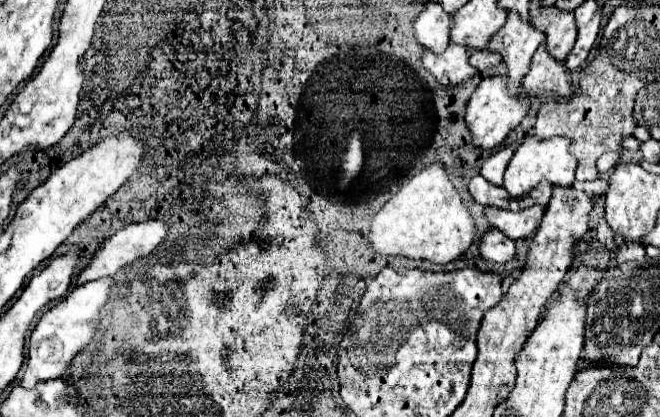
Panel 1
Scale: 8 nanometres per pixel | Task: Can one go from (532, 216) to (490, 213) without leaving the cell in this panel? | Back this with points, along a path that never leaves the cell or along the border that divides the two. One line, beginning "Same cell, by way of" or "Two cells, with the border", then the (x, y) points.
Same cell, by way of (523, 216)

